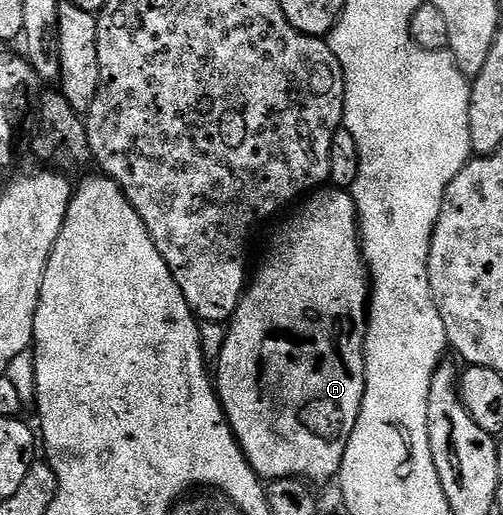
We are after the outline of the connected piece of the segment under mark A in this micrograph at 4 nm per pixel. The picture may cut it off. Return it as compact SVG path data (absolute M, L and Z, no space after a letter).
M320 189L315 193L309 194L303 200L300 212L293 217L288 223L288 228L280 235L280 240L276 243L276 248L272 251L272 256L265 261L260 267L260 272L251 276L250 282L247 284L244 297L240 300L238 309L234 312L230 322L226 327L224 344L220 350L220 358L214 363L214 386L217 395L220 396L220 403L224 406L224 412L228 418L228 424L231 425L232 431L236 434L236 443L242 449L242 453L246 457L246 461L254 469L254 473L260 476L261 480L271 481L273 479L303 479L313 485L319 483L328 483L337 478L340 474L340 466L342 465L342 457L346 453L346 445L350 441L350 433L354 433L354 425L360 416L362 409L362 397L364 396L364 386L366 385L366 373L364 372L364 333L368 329L368 305L370 302L370 276L368 273L368 264L364 261L364 253L360 246L360 224L356 218L356 203L352 199L351 194L344 189Z

